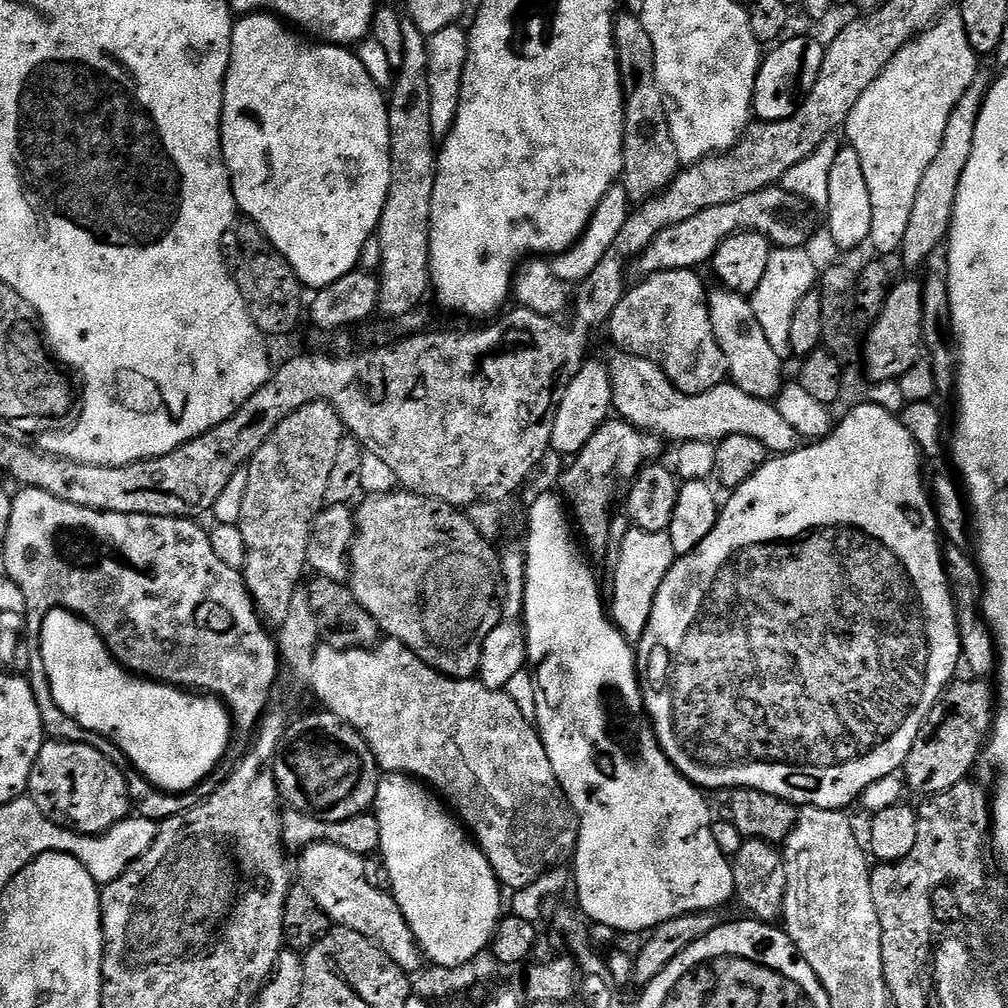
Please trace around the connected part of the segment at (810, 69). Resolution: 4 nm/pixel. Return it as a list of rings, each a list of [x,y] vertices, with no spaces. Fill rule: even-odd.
[[[791,36],[781,39],[769,51],[773,52],[761,59],[752,95],[752,111],[756,120],[790,118],[807,100],[818,78],[818,70],[822,70],[825,45],[808,36]]]

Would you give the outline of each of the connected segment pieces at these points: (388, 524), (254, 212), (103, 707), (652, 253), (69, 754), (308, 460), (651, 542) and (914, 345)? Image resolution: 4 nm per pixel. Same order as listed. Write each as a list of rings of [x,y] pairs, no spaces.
[[[395,490],[380,495],[365,495],[359,501],[354,512],[356,534],[350,549],[350,587],[354,598],[362,606],[362,610],[366,610],[370,614],[370,618],[374,618],[374,622],[378,622],[381,633],[385,637],[402,642],[410,650],[414,650],[414,654],[418,658],[422,658],[422,662],[426,662],[444,676],[451,676],[454,680],[471,680],[480,671],[482,646],[486,634],[490,634],[490,630],[494,630],[494,626],[498,626],[502,619],[502,613],[500,613],[501,553],[492,549],[493,541],[481,534],[463,511],[451,506],[436,506],[433,507],[436,508],[433,512],[428,512],[424,516],[424,504],[426,505],[425,497],[407,490]]]
[[[253,12],[239,17],[232,25],[232,49],[230,66],[224,79],[224,105],[220,123],[220,141],[224,151],[224,161],[228,167],[228,177],[232,179],[232,189],[236,207],[244,212],[251,223],[259,226],[274,242],[274,246],[290,262],[294,274],[308,290],[319,290],[338,282],[346,274],[357,271],[360,255],[368,240],[373,239],[380,224],[382,210],[386,206],[386,194],[390,190],[390,122],[388,121],[388,101],[385,89],[379,88],[370,78],[367,63],[355,56],[355,51],[344,46],[313,42],[297,34],[283,19],[267,12]]]
[[[51,608],[46,613],[40,627],[38,655],[48,675],[51,703],[59,706],[71,720],[78,722],[85,733],[93,732],[93,737],[114,742],[114,746],[118,746],[118,750],[122,750],[128,759],[129,765],[163,792],[179,794],[199,789],[199,784],[227,754],[228,743],[234,737],[234,725],[232,713],[224,701],[217,700],[215,696],[173,688],[170,684],[157,684],[155,680],[146,680],[129,672],[108,651],[96,627],[75,612],[69,612],[67,608]]]
[[[783,186],[758,190],[754,194],[746,194],[746,198],[726,202],[726,206],[710,206],[710,210],[694,214],[694,218],[686,218],[686,222],[678,222],[678,226],[662,230],[662,234],[646,246],[644,253],[636,257],[634,272],[637,272],[637,277],[643,278],[675,268],[699,269],[699,264],[707,265],[718,246],[722,246],[722,242],[735,232],[757,232],[776,248],[804,248],[818,228],[811,214],[810,205],[787,192]]]
[[[49,739],[42,746],[28,779],[27,799],[33,800],[50,822],[79,836],[101,836],[133,811],[123,771],[110,762],[91,742],[75,744]]]
[[[314,402],[302,406],[294,414],[290,414],[290,418],[283,420],[246,465],[248,481],[244,484],[244,497],[240,500],[240,520],[238,519],[242,542],[246,542],[242,575],[257,612],[265,621],[273,620],[273,625],[280,625],[286,618],[290,602],[301,587],[300,579],[308,568],[312,523],[325,507],[324,499],[329,499],[330,473],[334,471],[334,461],[338,458],[338,450],[345,437],[344,423],[338,418],[336,411],[328,404]]]
[[[633,527],[626,534],[622,542],[621,557],[618,558],[610,615],[612,623],[628,639],[629,644],[635,646],[640,643],[642,634],[646,630],[646,622],[650,622],[650,610],[654,606],[658,586],[662,586],[666,574],[677,559],[667,532],[643,532],[641,528]]]
[[[897,279],[886,298],[886,306],[878,319],[871,321],[872,328],[866,332],[862,344],[862,365],[868,376],[878,383],[887,380],[899,381],[903,372],[910,371],[913,366],[921,363],[922,349],[925,347],[924,331],[922,330],[922,283],[916,280]]]

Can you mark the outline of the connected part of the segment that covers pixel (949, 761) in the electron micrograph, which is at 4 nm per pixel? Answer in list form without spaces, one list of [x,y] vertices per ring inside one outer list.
[[[980,678],[960,679],[953,679],[934,702],[930,714],[918,730],[918,738],[914,738],[914,746],[910,746],[910,754],[902,769],[907,787],[921,792],[919,795],[924,798],[942,794],[950,790],[950,786],[958,786],[958,782],[969,779],[976,759],[982,756],[992,734],[993,689],[991,692]]]

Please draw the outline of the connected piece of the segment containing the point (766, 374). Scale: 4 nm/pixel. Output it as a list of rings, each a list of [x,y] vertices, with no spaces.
[[[716,286],[716,289],[713,287],[709,291],[708,309],[710,310],[710,326],[714,326],[714,338],[718,338],[718,346],[724,355],[726,372],[731,383],[737,384],[739,388],[746,390],[746,394],[750,394],[754,398],[775,401],[786,382],[784,368],[780,365],[783,364],[782,358],[774,350],[774,346],[770,346],[765,332],[762,331],[762,326],[758,326],[758,318],[754,318],[751,299],[747,296],[733,294],[723,286]]]

